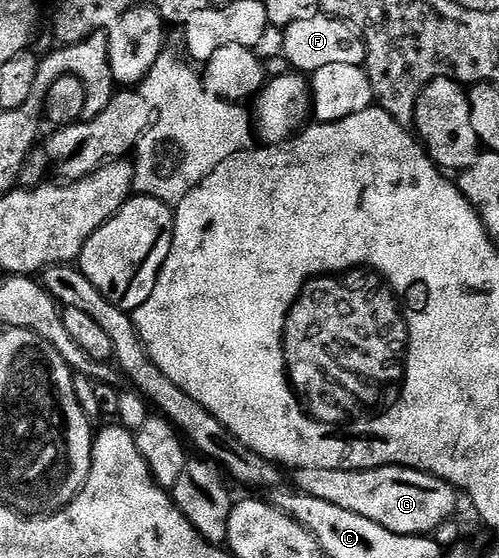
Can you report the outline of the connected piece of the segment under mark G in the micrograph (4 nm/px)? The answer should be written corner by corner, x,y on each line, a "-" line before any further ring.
385,465
379,469
295,469
293,488
300,493
307,493
316,499
324,499
324,503
336,503
336,507
344,507
344,511
352,511
356,515
364,515
364,519
372,519
372,523
380,523
380,527
388,527
388,531
396,531
396,535
434,535
442,525
451,520
450,517
458,509
458,501
454,486
433,477
431,473
422,473
419,469
406,469
402,465

